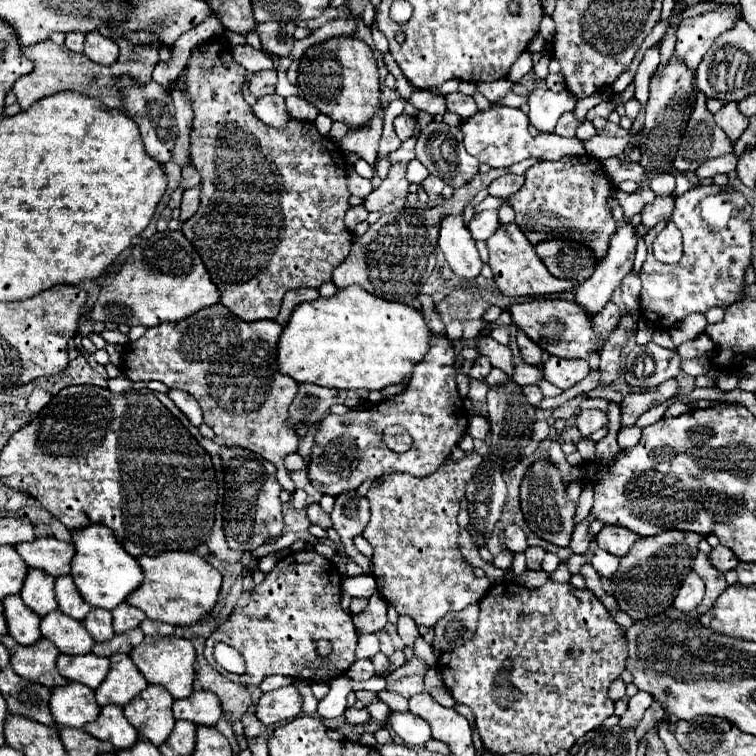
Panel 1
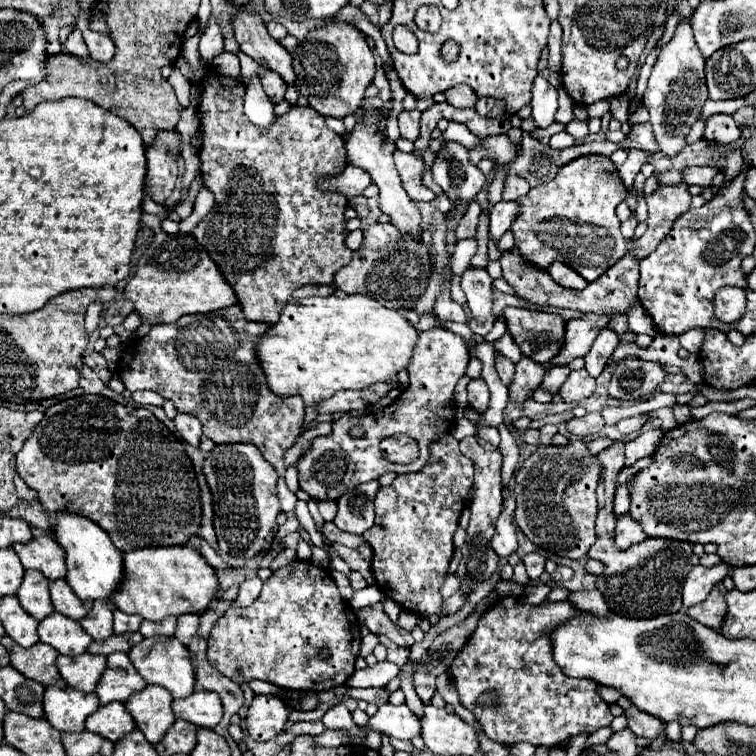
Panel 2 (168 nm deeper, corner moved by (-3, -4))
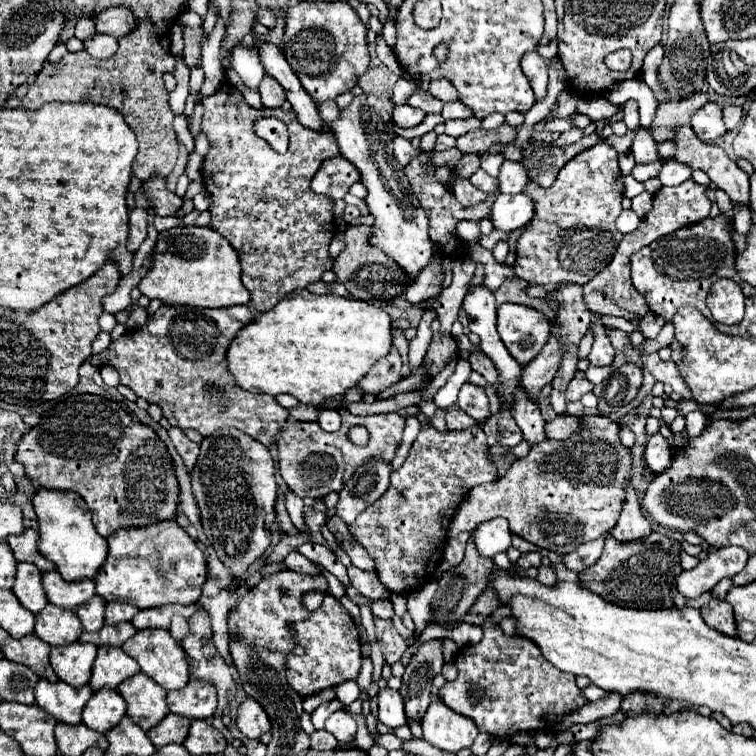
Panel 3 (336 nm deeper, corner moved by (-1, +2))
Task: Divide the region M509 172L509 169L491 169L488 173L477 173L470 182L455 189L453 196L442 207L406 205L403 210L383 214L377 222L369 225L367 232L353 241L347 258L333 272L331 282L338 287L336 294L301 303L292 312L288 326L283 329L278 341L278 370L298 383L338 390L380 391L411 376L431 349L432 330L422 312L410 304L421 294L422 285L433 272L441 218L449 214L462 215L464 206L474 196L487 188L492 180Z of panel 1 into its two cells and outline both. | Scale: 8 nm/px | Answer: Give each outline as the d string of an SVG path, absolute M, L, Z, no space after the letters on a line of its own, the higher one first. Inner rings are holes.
M491 169L488 173L477 173L470 182L455 189L453 196L442 207L406 205L403 210L383 214L377 222L369 225L365 234L353 241L347 258L334 270L331 282L338 289L358 285L377 298L412 304L433 272L441 218L449 214L462 215L464 206L474 196L487 188L492 180L509 172L509 169Z
M350 285L347 288L338 289L334 296L330 298L316 298L312 302L304 302L296 306L294 312L291 314L291 318L288 319L288 326L283 329L280 335L280 340L278 341L278 370L282 374L290 375L298 383L311 383L320 386L325 386L328 388L336 388L338 390L382 390L384 387L394 384L399 384L404 378L412 375L412 371L415 369L419 362L424 361L424 357L427 357L428 351L431 349L433 333L427 324L427 320L424 318L420 310L412 308L411 305L392 302L389 300L384 300L383 298L377 298L369 294L358 285Z

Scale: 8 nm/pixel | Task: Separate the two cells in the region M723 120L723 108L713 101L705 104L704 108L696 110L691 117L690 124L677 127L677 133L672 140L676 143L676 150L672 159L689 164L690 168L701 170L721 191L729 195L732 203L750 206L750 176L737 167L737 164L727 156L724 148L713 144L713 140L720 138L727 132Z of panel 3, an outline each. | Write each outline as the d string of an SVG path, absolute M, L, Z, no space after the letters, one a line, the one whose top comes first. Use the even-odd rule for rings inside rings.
M713 101L696 110L690 126L697 138L707 143L712 143L728 131L723 120L723 108Z
M690 124L678 126L677 133L672 140L676 143L676 150L674 150L672 159L689 164L693 171L701 170L705 172L717 188L729 195L733 204L750 206L750 176L737 167L737 164L727 156L724 148L720 148L717 144L702 142L697 138Z

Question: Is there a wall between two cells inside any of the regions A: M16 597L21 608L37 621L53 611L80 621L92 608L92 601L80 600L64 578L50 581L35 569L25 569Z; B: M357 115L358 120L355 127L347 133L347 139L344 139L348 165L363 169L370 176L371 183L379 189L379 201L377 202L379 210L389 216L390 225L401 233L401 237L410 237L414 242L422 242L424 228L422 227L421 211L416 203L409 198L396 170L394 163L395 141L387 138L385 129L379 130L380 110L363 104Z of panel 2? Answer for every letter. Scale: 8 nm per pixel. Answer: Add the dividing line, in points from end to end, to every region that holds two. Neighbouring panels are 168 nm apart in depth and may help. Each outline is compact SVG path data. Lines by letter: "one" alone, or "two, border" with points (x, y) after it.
A: two, border (50, 581), (48, 584), (49, 598), (54, 610)
B: one

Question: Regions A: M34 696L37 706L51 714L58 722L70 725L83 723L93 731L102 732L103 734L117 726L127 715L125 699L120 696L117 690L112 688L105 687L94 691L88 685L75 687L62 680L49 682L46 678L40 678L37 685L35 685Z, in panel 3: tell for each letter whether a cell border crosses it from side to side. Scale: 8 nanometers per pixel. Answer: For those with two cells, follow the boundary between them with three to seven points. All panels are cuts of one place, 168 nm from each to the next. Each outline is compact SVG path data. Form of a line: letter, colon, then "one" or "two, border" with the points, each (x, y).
A: two, border (94, 691), (82, 708), (82, 722)

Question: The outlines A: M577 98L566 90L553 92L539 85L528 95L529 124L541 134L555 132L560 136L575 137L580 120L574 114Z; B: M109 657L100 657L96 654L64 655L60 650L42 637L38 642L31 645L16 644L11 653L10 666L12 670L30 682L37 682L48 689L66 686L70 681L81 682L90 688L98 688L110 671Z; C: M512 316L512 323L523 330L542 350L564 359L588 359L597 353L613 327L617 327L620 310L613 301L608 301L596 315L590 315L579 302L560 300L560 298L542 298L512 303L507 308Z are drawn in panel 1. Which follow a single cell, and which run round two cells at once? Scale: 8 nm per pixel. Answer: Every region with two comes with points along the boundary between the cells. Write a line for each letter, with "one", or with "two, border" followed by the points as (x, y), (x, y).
A: two, border (572, 111), (565, 111), (559, 117), (554, 131)
B: two, border (61, 654), (56, 659), (55, 665), (66, 678), (71, 680)
C: two, border (593, 315), (591, 321), (603, 340)

